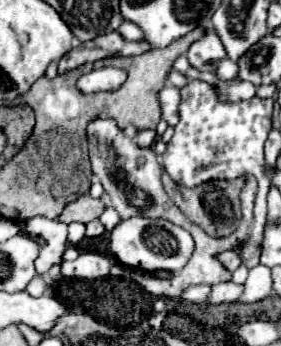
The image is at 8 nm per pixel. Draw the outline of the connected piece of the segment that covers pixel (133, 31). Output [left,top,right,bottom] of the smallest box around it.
[117,22,143,42]

